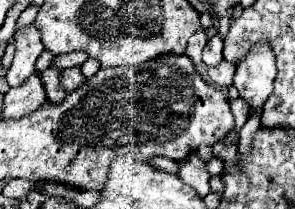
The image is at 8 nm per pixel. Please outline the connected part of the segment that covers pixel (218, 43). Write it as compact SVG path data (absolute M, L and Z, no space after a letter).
M215 34L209 42L207 42L207 46L205 46L205 50L203 50L203 62L207 64L207 66L215 66L215 64L219 64L223 60L223 38L219 36L219 34Z

